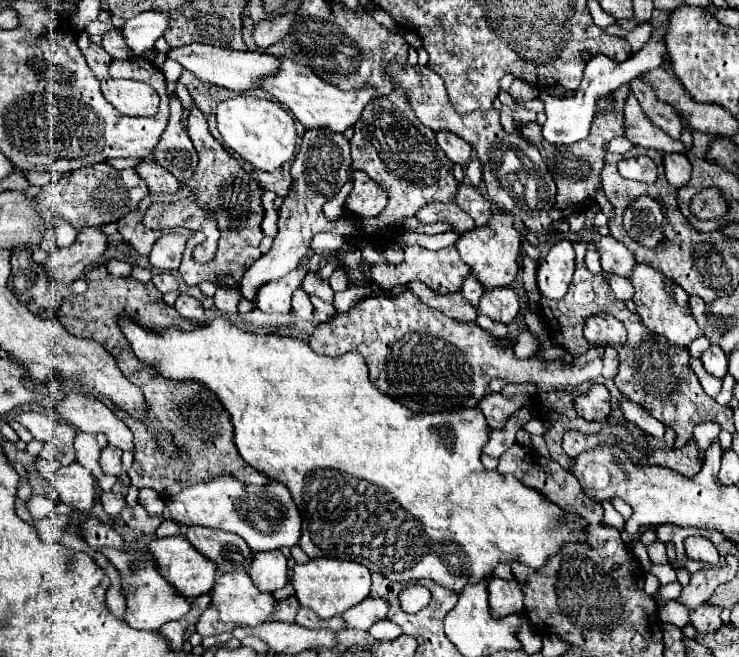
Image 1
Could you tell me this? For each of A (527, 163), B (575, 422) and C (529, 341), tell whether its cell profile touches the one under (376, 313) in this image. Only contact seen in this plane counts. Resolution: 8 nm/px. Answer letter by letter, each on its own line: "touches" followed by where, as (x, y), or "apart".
A: apart
B: touches (559, 388)
C: touches (520, 357)

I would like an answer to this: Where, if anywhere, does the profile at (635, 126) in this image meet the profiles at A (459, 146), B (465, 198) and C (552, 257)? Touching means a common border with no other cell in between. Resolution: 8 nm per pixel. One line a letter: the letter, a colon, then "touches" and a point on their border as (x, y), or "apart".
A: apart
B: apart
C: apart

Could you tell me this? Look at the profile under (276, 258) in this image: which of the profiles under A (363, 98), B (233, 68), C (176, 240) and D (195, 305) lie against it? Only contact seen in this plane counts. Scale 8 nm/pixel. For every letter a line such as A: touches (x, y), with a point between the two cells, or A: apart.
A: touches (325, 129)
B: apart
C: apart
D: apart

